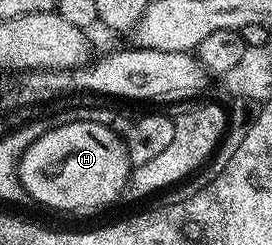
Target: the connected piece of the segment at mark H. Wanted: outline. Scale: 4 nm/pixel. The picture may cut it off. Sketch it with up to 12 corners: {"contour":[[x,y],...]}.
{"contour":[[62,124],[27,147],[27,196],[106,207],[130,182],[113,126]]}

